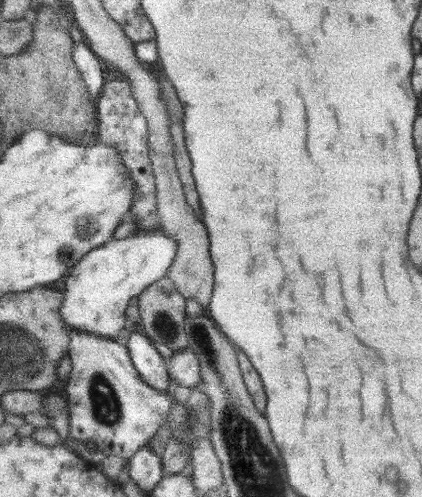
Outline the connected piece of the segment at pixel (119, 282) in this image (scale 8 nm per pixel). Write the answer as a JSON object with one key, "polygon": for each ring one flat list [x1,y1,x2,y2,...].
{"polygon":[[157,228,140,229,134,235,112,240,92,250,68,274,65,281,65,301,61,306,62,319,72,329,123,341,127,335,124,324,130,301,167,276,177,257,178,248,180,245,176,238,170,238,162,228]]}

